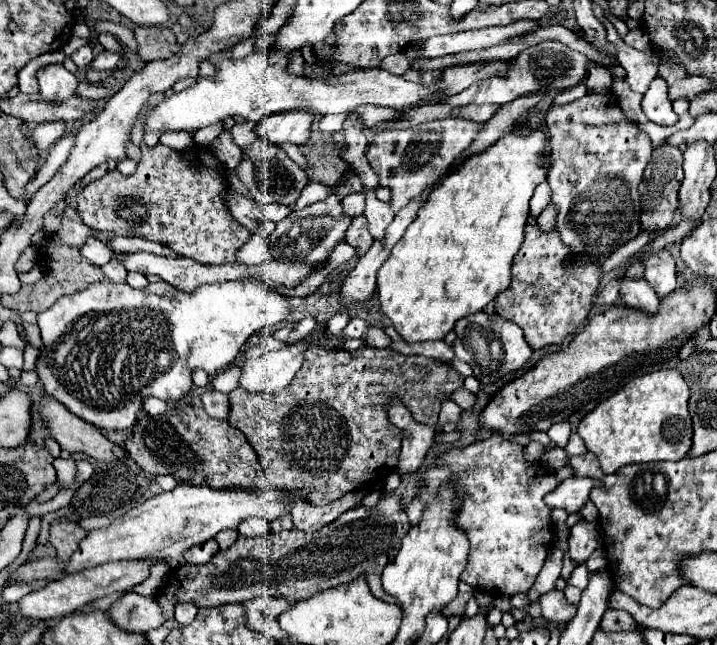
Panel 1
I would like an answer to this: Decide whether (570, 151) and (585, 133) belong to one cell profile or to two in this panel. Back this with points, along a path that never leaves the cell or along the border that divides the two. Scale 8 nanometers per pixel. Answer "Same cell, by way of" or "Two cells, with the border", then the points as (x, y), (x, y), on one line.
Same cell, by way of (578, 151)

